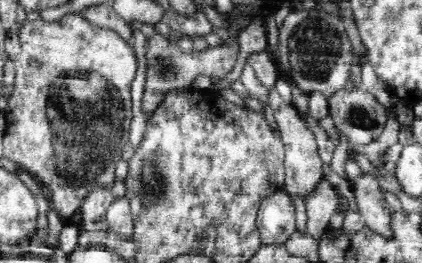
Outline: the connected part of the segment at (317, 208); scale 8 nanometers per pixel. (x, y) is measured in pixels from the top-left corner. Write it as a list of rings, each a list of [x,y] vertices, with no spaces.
[[[326,179],[322,180],[321,188],[316,190],[315,197],[312,198],[311,204],[308,205],[306,212],[308,213],[308,232],[313,241],[317,241],[318,246],[323,237],[323,228],[325,222],[329,222],[329,218],[335,212],[347,212],[351,208],[351,202],[343,195],[339,194],[337,189]]]

